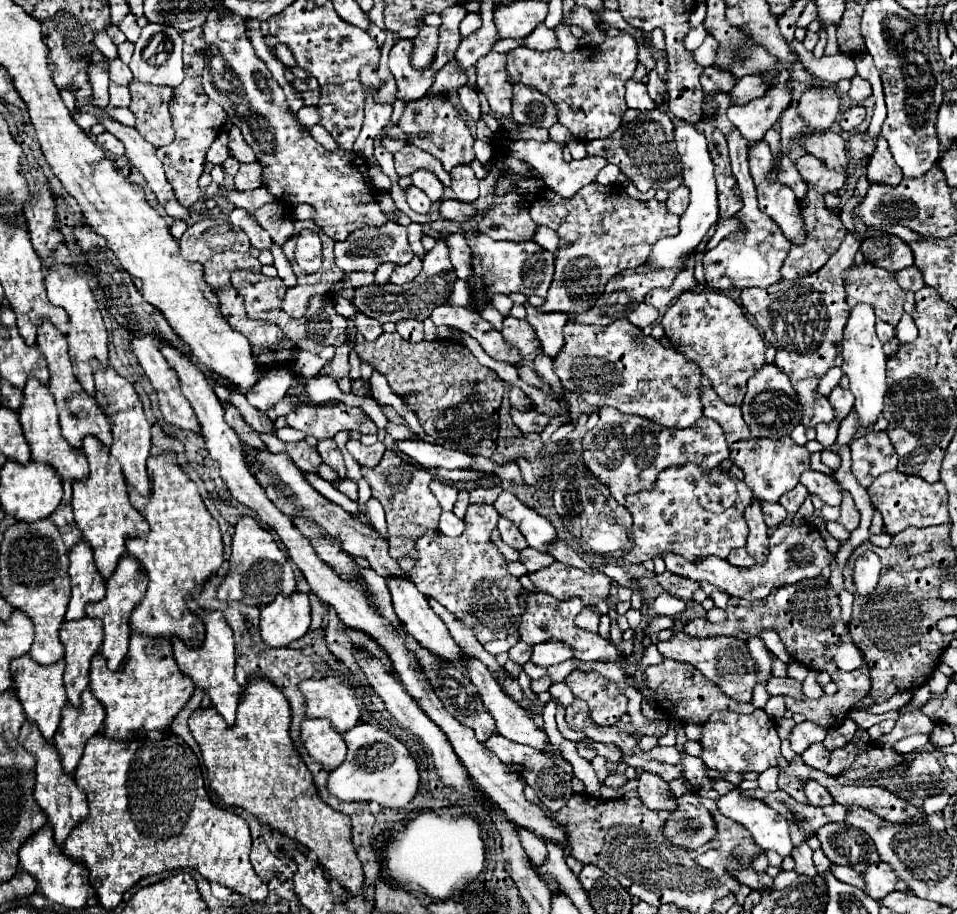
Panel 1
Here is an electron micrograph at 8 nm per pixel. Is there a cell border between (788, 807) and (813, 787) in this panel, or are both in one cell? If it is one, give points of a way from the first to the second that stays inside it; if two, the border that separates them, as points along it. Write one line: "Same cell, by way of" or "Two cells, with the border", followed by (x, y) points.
Two cells, with the border (807, 803), (810, 806), (820, 808), (831, 806), (834, 803)

